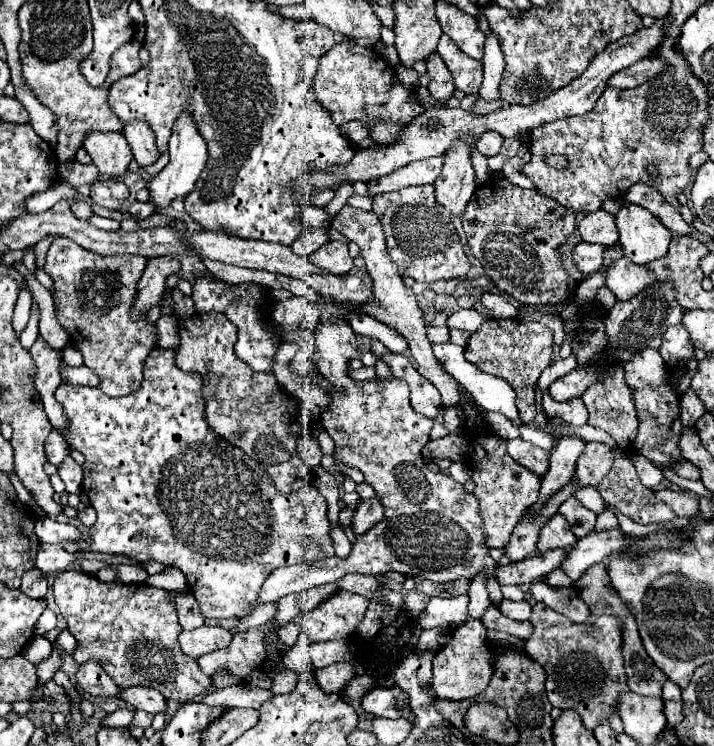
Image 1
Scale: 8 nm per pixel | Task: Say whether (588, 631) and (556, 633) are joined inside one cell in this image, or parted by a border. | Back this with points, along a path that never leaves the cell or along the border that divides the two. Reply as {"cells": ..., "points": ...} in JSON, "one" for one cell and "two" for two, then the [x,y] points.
{"cells":"one","points":[[572,631]]}

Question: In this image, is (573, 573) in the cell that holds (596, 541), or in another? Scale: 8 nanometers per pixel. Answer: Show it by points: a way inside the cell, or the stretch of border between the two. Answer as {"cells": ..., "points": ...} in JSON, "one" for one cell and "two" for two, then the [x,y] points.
{"cells":"one","points":[[589,556]]}

